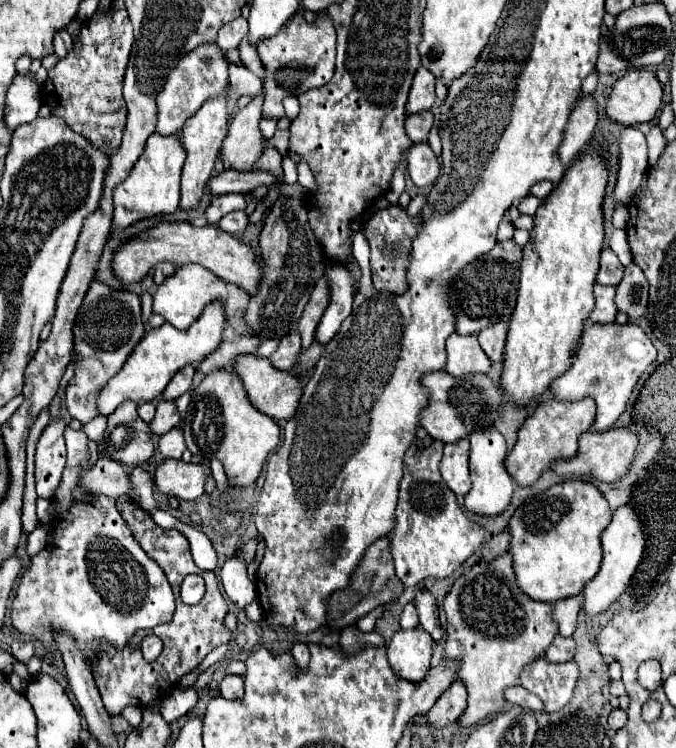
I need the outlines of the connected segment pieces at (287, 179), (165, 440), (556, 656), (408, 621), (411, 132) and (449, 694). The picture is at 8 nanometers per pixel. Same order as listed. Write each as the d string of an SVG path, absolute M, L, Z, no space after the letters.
M288 155L282 157L282 169L284 169L284 183L294 185L296 177L298 177L298 165Z
M174 427L170 429L168 433L164 433L160 437L160 443L158 443L158 449L160 453L166 457L166 459L182 459L182 453L186 451L186 443L184 443L184 433L180 427Z
M556 635L552 645L546 649L546 657L548 661L556 661L556 663L564 663L568 659L572 659L576 653L576 645L574 645L574 639L566 639L562 635Z
M408 603L400 615L400 625L402 629L412 629L414 625L418 625L418 613L416 613L416 607L414 603Z
M424 111L424 113L416 113L416 115L406 117L406 133L414 143L426 143L432 125L434 125L432 111Z
M454 681L436 701L436 705L426 713L428 723L436 729L442 729L446 725L450 725L452 721L456 721L464 709L466 709L466 685L464 681Z

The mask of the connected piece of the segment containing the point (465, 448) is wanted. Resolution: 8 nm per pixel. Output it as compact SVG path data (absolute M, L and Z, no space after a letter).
M460 439L456 443L444 445L444 455L440 461L442 479L456 495L466 495L472 489L469 470L470 443L468 439Z

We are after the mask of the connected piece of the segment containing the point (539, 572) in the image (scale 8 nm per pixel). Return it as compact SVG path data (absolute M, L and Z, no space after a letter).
M564 481L524 501L508 525L512 535L510 553L520 589L524 589L528 597L546 603L578 595L600 569L600 535L610 519L612 511L608 501L588 481Z

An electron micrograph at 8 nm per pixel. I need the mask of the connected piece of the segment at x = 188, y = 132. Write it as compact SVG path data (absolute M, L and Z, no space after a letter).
M228 89L212 99L206 101L198 113L194 117L190 117L184 125L184 129L180 131L180 143L186 151L186 163L184 163L184 173L182 173L182 193L180 193L180 209L182 211L192 211L198 207L206 183L212 179L212 171L214 171L214 161L222 149L222 141L226 137L226 129L228 129L228 117L226 117L226 93Z

